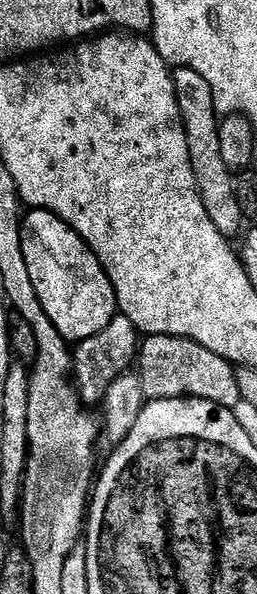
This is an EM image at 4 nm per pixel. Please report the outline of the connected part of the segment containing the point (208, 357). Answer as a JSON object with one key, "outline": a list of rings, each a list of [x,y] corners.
{"outline":[[[153,334],[144,337],[137,359],[137,373],[143,385],[143,397],[153,402],[170,398],[200,398],[233,408],[241,400],[241,388],[237,388],[235,371],[232,363],[217,356],[217,352],[209,352],[209,348],[188,338],[173,336]]]}

